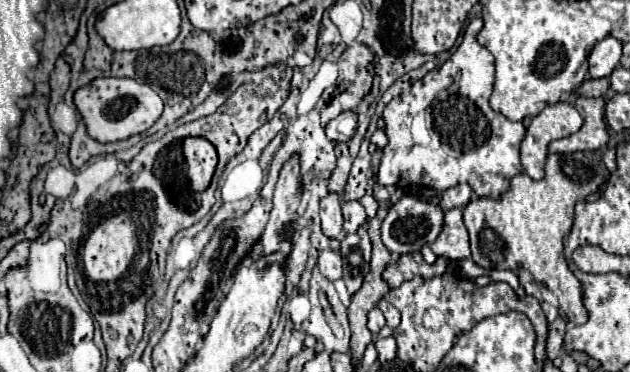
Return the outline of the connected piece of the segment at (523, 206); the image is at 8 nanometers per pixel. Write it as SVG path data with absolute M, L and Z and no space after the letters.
M594 151L548 155L546 175L540 181L520 173L512 179L510 191L498 201L480 197L464 207L464 225L470 233L472 261L484 269L524 269L536 283L546 285L558 297L560 313L574 325L584 325L588 311L582 305L580 281L564 259L564 237L572 229L574 205L596 193L610 177L602 157Z

